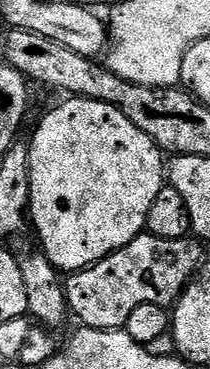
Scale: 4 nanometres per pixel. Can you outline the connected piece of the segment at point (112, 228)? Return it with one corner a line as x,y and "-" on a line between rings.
78,97
64,98
64,103
59,103
39,124
35,127
35,136
29,139
27,152
29,153
29,193
31,194
31,205
29,208
29,223
39,234
38,246
43,254
49,257
49,261
61,273
74,273
84,271
86,267
92,267
105,257
109,257
115,251
119,251
129,241
133,241
138,235
144,234
149,217
149,209
153,205
157,193
165,186
165,155
160,151
149,136
141,133
125,113
121,113
113,105
105,105
101,101
92,99
80,99

